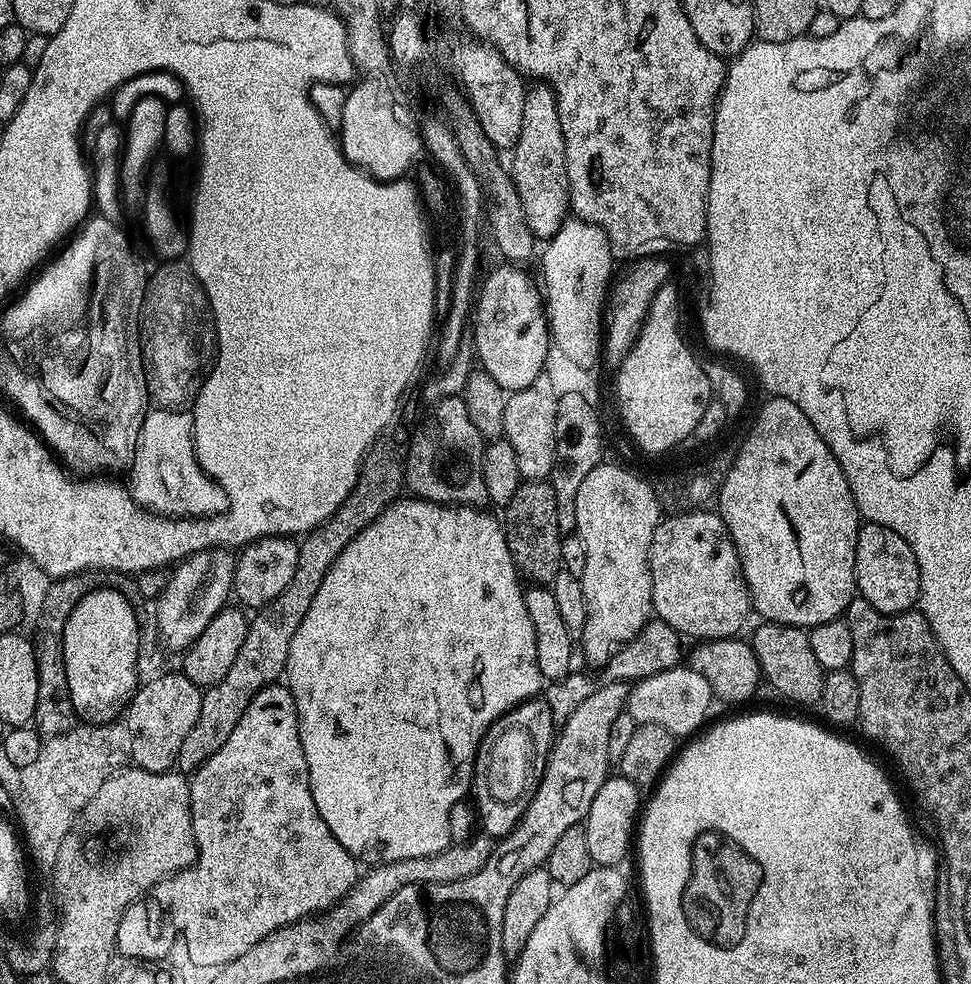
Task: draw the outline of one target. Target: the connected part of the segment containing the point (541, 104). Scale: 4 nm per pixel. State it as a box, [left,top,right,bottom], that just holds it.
[510,81,570,240]

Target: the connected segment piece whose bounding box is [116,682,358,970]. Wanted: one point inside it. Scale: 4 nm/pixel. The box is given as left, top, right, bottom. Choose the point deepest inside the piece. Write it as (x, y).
(259, 838)

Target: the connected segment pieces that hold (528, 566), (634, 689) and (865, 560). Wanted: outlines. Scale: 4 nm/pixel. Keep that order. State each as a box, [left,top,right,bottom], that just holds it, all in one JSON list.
[[502,480,562,586],[626,666,714,738],[856,523,920,616]]

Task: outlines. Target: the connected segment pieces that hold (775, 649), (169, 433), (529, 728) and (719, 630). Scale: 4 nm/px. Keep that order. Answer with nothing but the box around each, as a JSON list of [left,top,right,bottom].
[[750,622,825,705],[128,409,229,519],[472,698,556,838],[649,510,753,642]]

